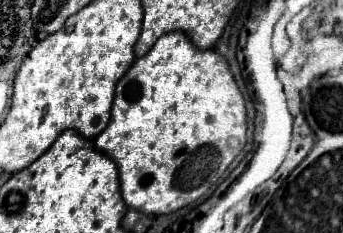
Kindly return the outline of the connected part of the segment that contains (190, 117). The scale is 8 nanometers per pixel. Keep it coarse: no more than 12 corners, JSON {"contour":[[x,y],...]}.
{"contour":[[178,30],[120,78],[94,144],[126,206],[208,192],[246,144],[226,58]]}

